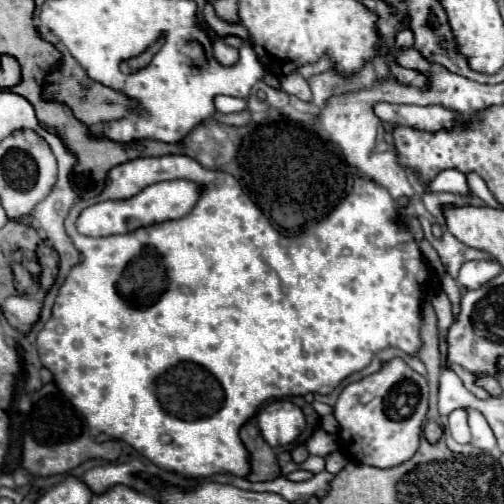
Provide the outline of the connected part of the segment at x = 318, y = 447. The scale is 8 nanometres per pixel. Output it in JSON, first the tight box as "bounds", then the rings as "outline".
{"bounds":[307,429,337,457],"outline":[[[317,429],[313,433],[313,437],[307,441],[307,451],[311,455],[321,455],[321,457],[327,457],[329,453],[333,453],[337,449],[337,439],[333,435],[329,435],[327,431],[323,429]]]}

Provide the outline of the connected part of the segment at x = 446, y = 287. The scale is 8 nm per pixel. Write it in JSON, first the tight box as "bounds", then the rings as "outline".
{"bounds":[442,274,462,317],"outline":[[[446,274],[442,278],[442,288],[447,293],[452,305],[452,313],[457,317],[460,312],[460,297],[462,287],[459,285],[457,279],[453,279],[450,275]]]}

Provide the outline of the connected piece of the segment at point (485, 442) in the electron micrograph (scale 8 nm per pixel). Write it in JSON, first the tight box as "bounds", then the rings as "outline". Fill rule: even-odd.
{"bounds":[469,411,497,451],"outline":[[[477,411],[469,413],[469,427],[473,435],[471,445],[475,445],[477,449],[491,451],[497,445],[497,439],[493,437],[493,429],[489,429],[489,423],[485,421],[485,417],[481,417],[481,413]]]}

